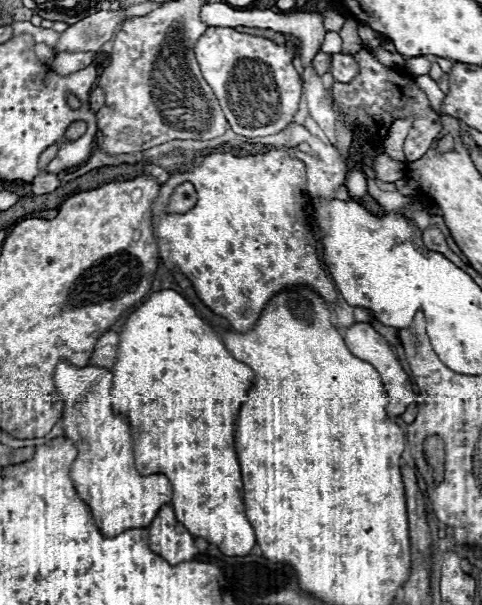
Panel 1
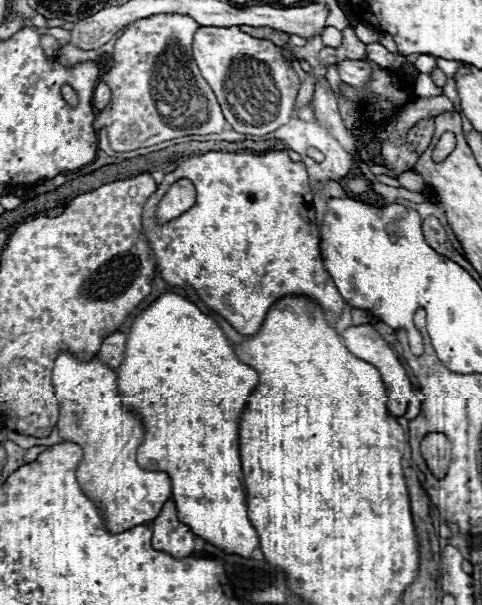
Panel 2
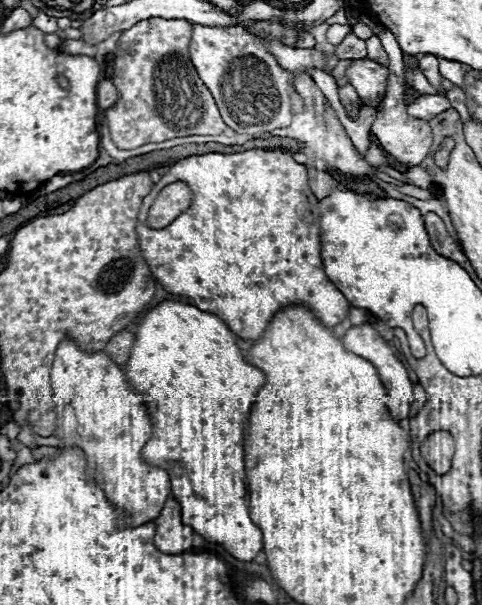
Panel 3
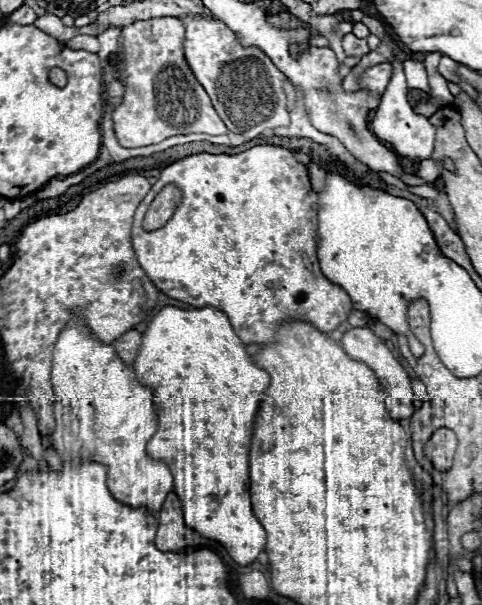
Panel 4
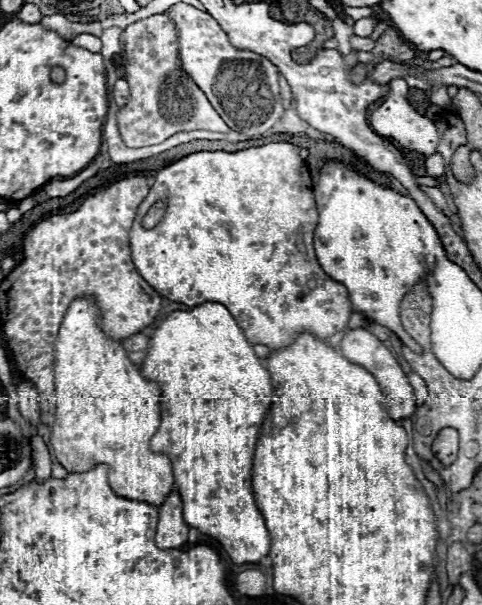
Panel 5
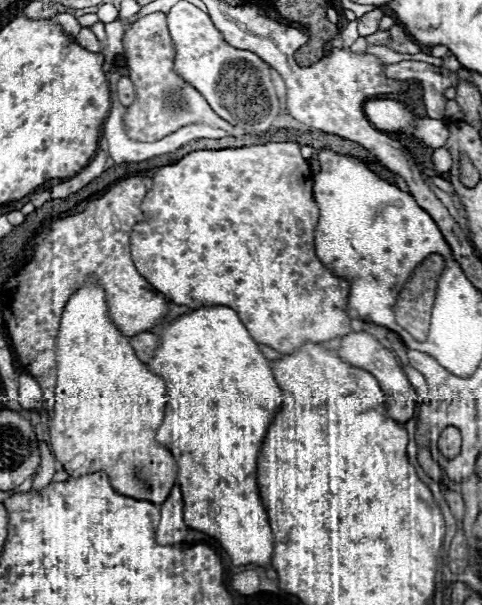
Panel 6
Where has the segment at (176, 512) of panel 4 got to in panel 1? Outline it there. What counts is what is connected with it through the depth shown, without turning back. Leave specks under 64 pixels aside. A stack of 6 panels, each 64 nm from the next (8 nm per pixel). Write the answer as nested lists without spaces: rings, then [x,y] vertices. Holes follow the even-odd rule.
[[[162,506],[152,524],[150,532],[150,548],[162,556],[170,564],[196,560],[194,536],[176,520],[172,506]]]

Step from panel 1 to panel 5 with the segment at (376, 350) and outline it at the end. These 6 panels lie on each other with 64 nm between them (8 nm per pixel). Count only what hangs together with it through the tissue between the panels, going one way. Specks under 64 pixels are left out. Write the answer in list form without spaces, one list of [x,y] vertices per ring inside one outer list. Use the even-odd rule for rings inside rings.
[[[356,328],[356,330],[348,330],[340,342],[340,352],[354,364],[360,364],[364,366],[368,372],[372,372],[382,388],[382,394],[384,394],[384,406],[388,410],[388,414],[394,418],[394,420],[404,420],[404,418],[410,418],[414,412],[416,412],[416,402],[414,402],[414,394],[412,394],[412,388],[408,384],[408,376],[402,372],[400,364],[396,362],[394,354],[374,336],[370,334],[368,330],[364,328]]]

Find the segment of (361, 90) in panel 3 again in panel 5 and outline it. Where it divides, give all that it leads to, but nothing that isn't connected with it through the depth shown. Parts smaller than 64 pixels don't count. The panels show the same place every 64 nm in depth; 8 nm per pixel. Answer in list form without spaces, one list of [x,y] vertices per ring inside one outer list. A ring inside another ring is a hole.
[[[384,60],[384,62],[376,64],[376,68],[374,68],[374,72],[370,74],[370,78],[372,78],[372,82],[376,82],[376,84],[388,84],[390,80],[394,80],[394,78],[398,78],[398,76],[406,76],[406,74],[408,74],[408,68],[406,68],[404,64],[394,64],[394,62]]]

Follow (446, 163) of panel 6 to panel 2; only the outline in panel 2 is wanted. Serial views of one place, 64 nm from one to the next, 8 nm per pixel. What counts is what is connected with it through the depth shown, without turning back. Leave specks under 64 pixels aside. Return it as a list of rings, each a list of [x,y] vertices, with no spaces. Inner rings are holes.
[[[412,170],[404,172],[404,174],[398,178],[398,182],[400,182],[400,188],[406,188],[406,190],[410,190],[410,192],[424,192],[424,188],[426,188],[424,180],[422,180],[416,172],[412,172]]]

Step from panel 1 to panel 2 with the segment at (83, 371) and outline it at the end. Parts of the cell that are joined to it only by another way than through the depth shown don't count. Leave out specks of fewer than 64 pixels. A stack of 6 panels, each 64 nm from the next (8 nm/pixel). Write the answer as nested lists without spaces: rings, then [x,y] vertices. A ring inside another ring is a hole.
[[[64,352],[54,362],[52,384],[60,404],[60,436],[76,442],[84,452],[76,468],[76,480],[102,512],[108,532],[120,534],[154,520],[172,496],[170,478],[166,472],[146,472],[136,464],[136,450],[144,438],[144,428],[140,418],[120,402],[116,372],[98,358],[80,362]]]

